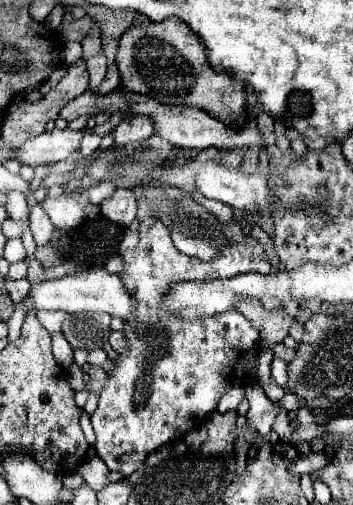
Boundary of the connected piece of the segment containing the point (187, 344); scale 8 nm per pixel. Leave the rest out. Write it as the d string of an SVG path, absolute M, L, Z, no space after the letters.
M155 222L139 240L137 248L127 250L123 254L123 272L121 278L125 282L127 292L133 298L133 316L125 320L123 336L127 338L129 346L125 352L117 356L113 368L107 372L107 386L103 386L99 396L99 406L91 416L93 430L97 436L95 450L97 456L107 464L111 472L121 472L129 476L135 472L135 464L143 462L153 450L167 442L183 440L191 429L196 429L201 423L193 423L195 418L190 414L201 414L201 422L207 420L221 398L221 394L235 382L245 382L257 366L259 358L259 330L251 326L251 322L239 310L227 310L223 314L183 320L175 312L163 306L167 290L177 282L187 280L215 280L215 278L231 278L245 270L245 266L263 266L267 262L263 254L261 242L251 244L235 244L227 246L219 252L215 260L203 262L191 256L181 254L175 250L171 242L171 234L163 222Z

